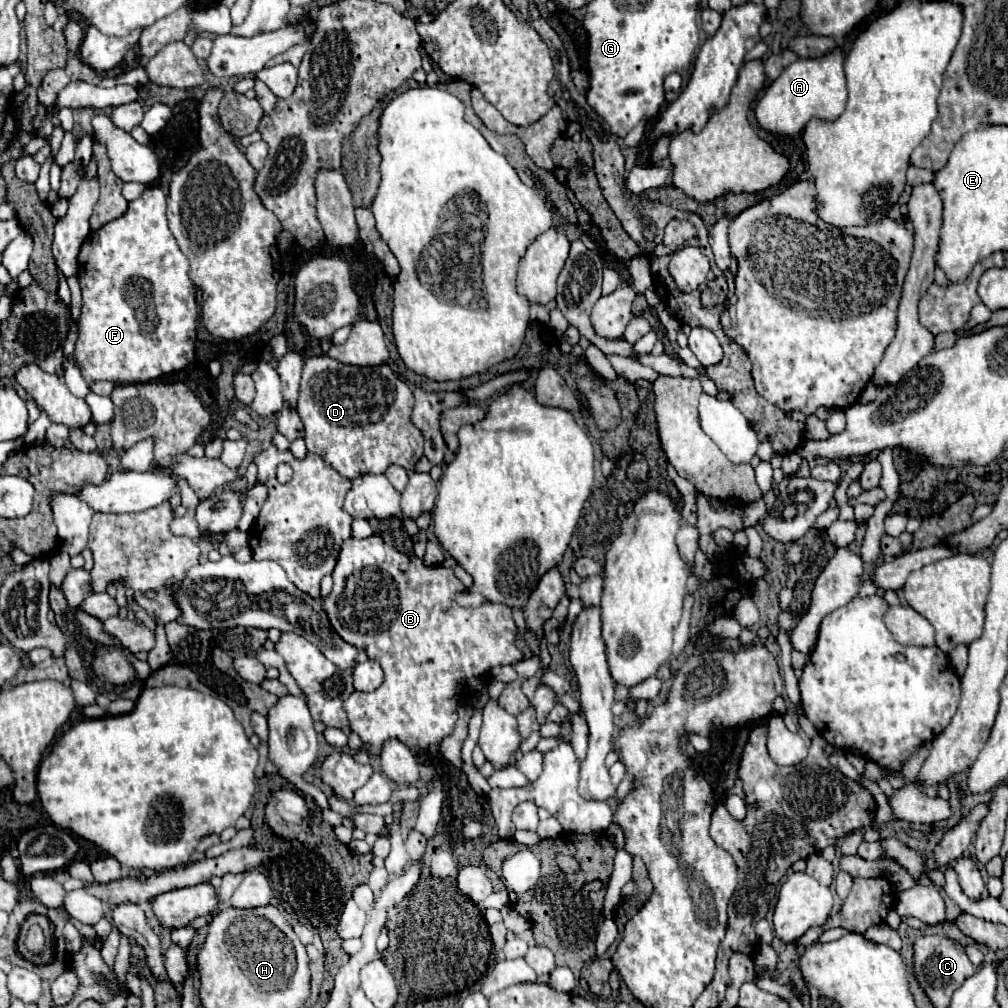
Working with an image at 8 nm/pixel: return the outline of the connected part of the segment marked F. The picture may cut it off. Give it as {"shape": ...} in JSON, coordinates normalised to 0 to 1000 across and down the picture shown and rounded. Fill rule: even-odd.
{"shape":[[[147,186],[135,199],[129,201],[127,209],[111,219],[105,221],[101,227],[91,229],[77,253],[77,277],[79,277],[79,285],[81,285],[81,311],[77,316],[77,336],[75,336],[75,360],[77,366],[81,368],[81,374],[87,382],[95,380],[95,378],[111,378],[111,380],[145,380],[151,378],[159,372],[171,370],[171,368],[179,368],[181,364],[185,364],[190,354],[192,354],[192,338],[194,338],[194,318],[196,318],[196,303],[194,303],[194,293],[192,293],[192,281],[187,275],[187,257],[185,253],[177,247],[177,241],[171,233],[171,229],[167,227],[167,219],[165,219],[165,193],[161,191],[159,186]]]}

